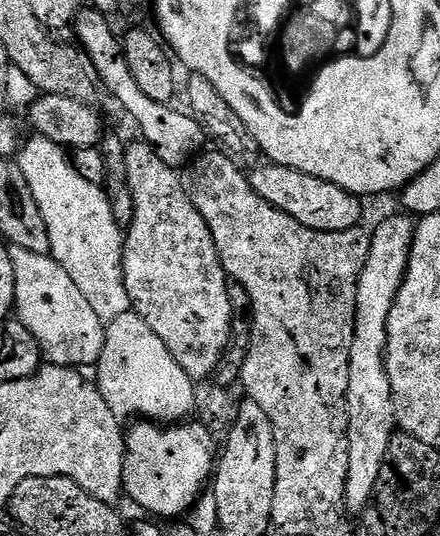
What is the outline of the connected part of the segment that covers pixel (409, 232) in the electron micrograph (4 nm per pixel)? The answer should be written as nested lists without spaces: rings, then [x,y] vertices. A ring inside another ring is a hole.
[[[411,217],[388,218],[377,230],[371,231],[370,256],[362,268],[356,297],[356,335],[350,348],[350,388],[348,389],[348,455],[350,468],[346,472],[346,504],[349,511],[369,509],[376,493],[384,457],[394,433],[392,393],[384,363],[386,324],[390,308],[404,283],[408,257],[414,237]]]

